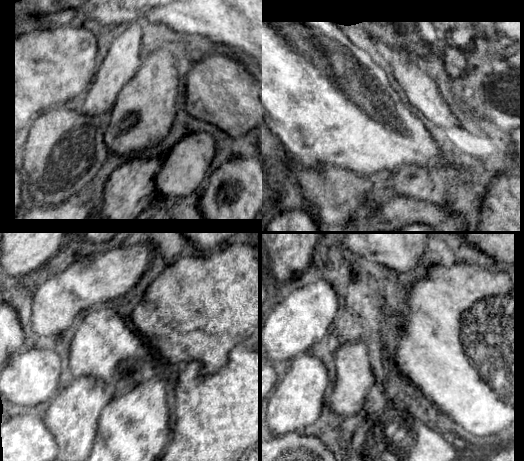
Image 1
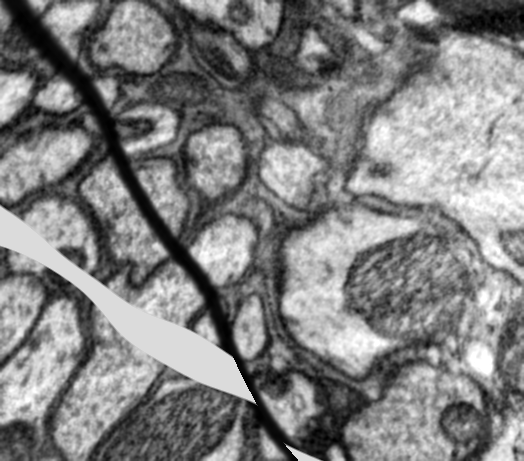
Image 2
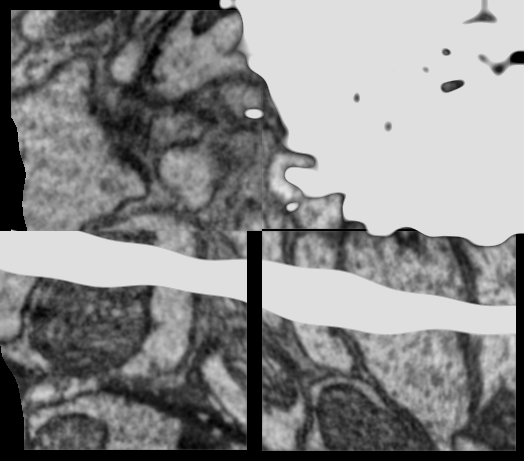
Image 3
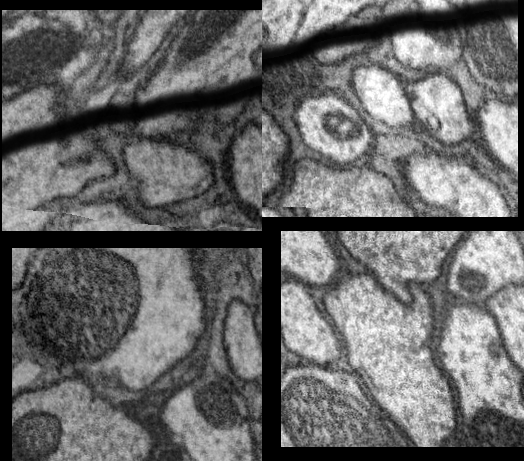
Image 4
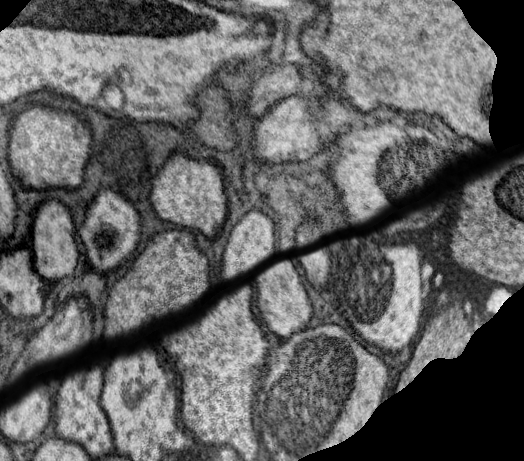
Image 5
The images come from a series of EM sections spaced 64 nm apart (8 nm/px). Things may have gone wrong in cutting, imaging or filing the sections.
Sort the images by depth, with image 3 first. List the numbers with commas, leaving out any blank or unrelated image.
3, 5, 1, 4, 2

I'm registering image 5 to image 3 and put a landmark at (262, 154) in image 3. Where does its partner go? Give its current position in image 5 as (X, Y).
(259, 196)

